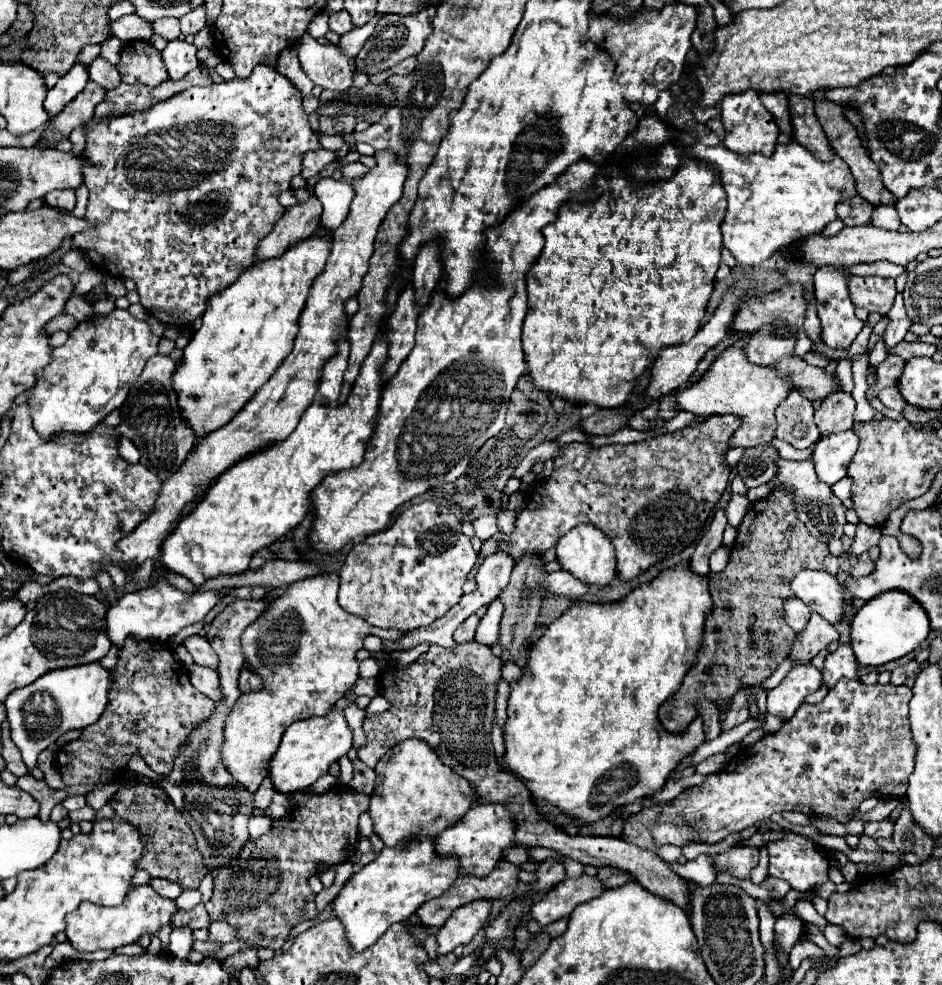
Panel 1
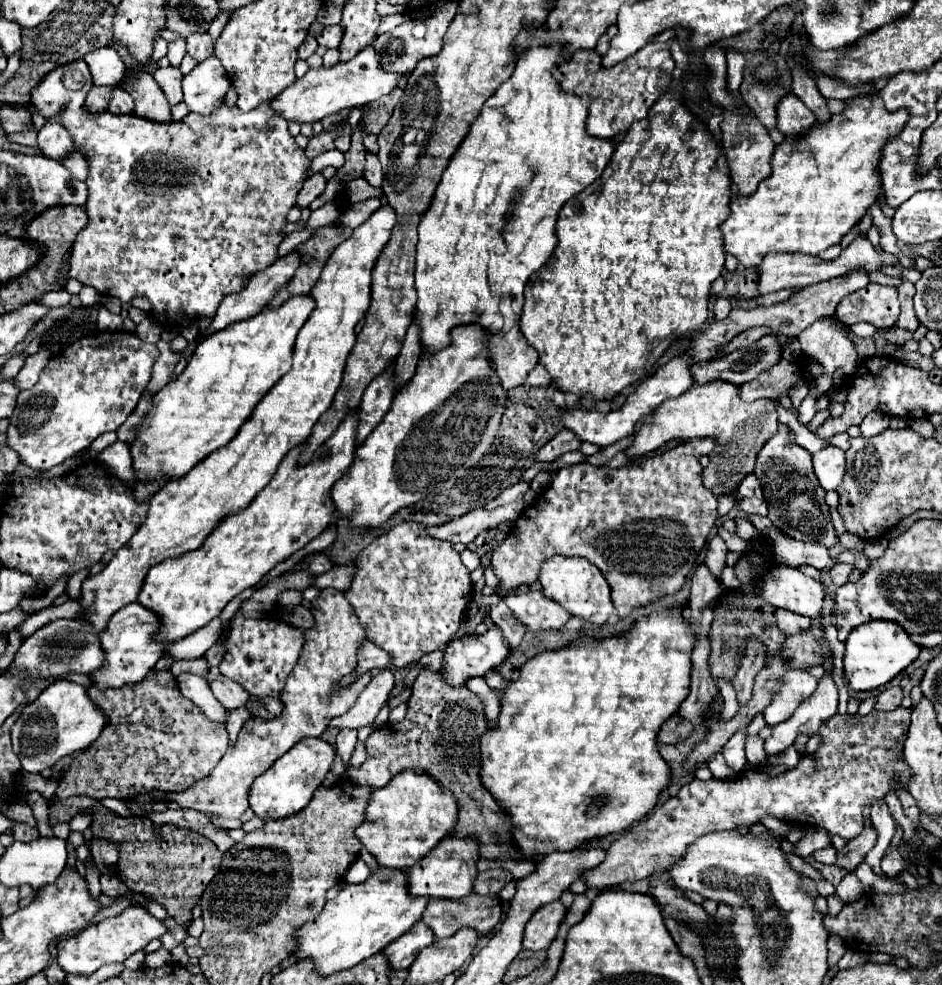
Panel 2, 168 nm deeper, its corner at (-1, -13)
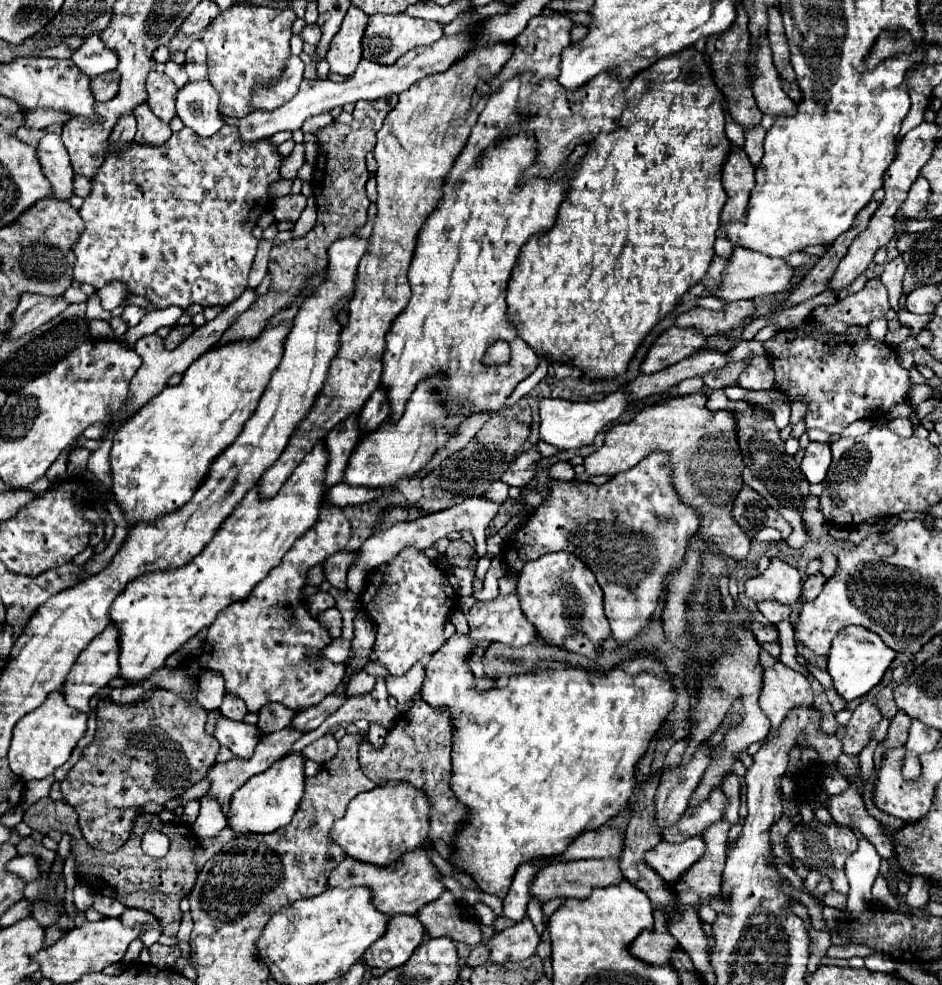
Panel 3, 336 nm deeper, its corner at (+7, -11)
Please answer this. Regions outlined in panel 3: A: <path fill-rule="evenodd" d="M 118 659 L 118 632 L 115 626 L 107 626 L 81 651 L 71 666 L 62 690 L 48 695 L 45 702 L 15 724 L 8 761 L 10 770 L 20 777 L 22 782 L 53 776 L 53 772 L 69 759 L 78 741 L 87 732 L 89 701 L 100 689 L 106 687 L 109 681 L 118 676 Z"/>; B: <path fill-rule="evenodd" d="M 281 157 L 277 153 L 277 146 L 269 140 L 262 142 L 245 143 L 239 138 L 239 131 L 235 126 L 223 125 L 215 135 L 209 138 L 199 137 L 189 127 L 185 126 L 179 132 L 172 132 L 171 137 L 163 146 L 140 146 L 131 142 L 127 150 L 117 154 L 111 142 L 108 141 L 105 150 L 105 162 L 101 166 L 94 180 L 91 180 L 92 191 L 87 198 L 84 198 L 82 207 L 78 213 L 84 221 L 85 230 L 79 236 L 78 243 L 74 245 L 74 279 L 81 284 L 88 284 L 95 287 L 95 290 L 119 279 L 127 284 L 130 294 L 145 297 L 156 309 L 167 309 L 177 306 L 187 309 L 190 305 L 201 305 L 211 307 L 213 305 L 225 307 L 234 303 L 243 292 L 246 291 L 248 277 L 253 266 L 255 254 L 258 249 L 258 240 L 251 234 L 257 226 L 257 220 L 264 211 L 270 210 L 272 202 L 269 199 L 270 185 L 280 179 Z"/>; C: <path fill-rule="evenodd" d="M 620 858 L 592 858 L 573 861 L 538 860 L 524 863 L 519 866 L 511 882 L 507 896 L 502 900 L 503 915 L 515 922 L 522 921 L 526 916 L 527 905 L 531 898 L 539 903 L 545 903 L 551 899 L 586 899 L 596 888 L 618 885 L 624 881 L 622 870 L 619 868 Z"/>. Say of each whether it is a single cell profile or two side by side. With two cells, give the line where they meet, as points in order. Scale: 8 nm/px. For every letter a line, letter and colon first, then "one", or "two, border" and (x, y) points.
A: two, border (62, 690), (62, 697), (69, 705), (77, 710), (87, 712)
B: one
C: two, border (551, 861), (547, 862), (530, 880), (528, 889), (532, 897)

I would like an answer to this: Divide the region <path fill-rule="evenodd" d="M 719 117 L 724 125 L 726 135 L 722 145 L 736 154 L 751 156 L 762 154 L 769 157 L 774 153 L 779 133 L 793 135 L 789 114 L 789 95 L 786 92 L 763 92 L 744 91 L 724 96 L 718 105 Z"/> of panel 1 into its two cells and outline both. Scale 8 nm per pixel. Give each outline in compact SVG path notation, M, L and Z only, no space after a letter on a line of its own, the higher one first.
M744 91L724 96L718 105L720 109L719 117L724 125L726 135L722 140L722 145L736 154L751 156L752 154L762 154L769 157L774 153L777 138L780 130L775 124L774 117L766 110L762 104L758 92Z
M778 91L759 93L759 96L766 110L774 117L775 124L780 132L792 136L793 125L791 125L789 114L789 95L786 92Z

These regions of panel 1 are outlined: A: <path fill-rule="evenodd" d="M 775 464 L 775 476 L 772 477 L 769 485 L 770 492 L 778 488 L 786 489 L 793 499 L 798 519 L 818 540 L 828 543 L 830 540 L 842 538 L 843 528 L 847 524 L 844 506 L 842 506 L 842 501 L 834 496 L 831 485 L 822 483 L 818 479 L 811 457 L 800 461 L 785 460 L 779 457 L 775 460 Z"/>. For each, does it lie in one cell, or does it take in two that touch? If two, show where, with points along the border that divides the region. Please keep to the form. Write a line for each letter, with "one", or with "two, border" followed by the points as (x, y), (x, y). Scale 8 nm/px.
A: one

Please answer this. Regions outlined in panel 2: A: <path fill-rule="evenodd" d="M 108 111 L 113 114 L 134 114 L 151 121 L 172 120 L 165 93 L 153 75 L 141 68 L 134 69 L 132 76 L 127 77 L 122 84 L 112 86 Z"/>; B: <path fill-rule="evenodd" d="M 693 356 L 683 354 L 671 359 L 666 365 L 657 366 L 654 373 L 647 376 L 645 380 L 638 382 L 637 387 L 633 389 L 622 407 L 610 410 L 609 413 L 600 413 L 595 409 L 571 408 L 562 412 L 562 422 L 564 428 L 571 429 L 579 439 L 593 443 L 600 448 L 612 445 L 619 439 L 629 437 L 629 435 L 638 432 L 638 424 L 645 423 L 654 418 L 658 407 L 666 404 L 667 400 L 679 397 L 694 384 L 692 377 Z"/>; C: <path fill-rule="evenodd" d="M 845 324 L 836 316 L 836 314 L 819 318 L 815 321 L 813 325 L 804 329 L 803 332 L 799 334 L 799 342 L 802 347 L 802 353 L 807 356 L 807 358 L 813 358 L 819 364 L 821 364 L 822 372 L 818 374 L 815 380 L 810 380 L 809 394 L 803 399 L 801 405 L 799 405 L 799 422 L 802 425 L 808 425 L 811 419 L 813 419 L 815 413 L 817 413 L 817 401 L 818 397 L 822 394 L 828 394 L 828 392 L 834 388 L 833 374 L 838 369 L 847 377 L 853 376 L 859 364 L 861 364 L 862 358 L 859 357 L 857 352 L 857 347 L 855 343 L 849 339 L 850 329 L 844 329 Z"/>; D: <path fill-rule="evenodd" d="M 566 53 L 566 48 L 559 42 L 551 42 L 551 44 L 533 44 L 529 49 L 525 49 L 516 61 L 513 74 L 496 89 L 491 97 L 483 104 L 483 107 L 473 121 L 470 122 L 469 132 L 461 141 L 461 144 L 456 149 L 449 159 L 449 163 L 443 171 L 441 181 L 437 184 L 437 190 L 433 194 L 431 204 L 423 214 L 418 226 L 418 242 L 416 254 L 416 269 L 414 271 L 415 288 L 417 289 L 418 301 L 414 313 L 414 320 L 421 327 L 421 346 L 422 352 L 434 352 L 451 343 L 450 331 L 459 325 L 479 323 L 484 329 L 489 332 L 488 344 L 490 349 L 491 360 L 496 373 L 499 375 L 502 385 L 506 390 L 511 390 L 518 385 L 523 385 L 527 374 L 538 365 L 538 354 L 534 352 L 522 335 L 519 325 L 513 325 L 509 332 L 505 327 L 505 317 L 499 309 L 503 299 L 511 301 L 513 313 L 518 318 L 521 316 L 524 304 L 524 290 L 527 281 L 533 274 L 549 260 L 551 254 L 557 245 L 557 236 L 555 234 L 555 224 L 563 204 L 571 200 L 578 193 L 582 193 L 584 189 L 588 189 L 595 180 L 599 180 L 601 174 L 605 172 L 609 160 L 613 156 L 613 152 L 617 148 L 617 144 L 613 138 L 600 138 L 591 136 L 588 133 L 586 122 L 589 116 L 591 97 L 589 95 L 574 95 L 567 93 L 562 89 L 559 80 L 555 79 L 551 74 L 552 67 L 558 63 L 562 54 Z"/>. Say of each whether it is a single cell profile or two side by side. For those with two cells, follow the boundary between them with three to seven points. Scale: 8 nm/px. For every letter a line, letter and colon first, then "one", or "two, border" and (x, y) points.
A: two, border (120, 85), (130, 96), (134, 104), (134, 113)
B: one
C: one
D: one

